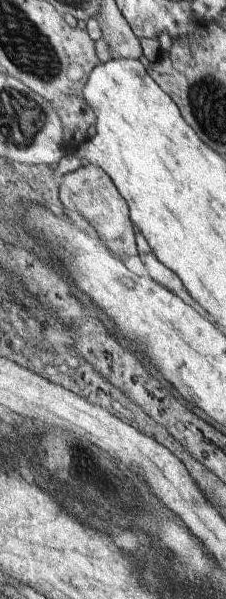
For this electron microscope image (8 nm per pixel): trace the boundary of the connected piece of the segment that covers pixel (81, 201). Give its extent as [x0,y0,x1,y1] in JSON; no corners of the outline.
[59,163,138,261]

